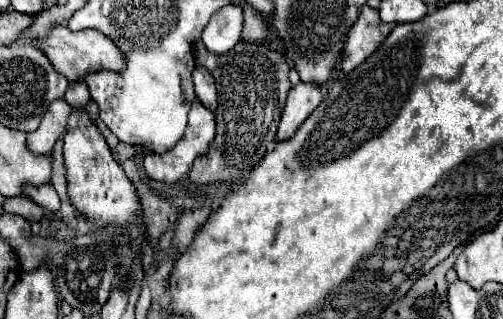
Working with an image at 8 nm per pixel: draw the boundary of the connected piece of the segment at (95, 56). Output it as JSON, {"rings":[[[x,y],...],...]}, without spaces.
{"rings":[[[54,24],[54,28],[50,28],[50,32],[44,34],[38,40],[38,44],[40,44],[38,48],[42,48],[42,52],[46,54],[46,58],[50,60],[50,64],[58,72],[62,72],[70,82],[76,82],[86,72],[94,72],[94,70],[100,70],[100,68],[120,72],[122,66],[124,66],[122,54],[118,52],[118,46],[112,40],[108,40],[106,36],[102,36],[102,32],[96,32],[96,30],[72,32],[68,26]]]}

